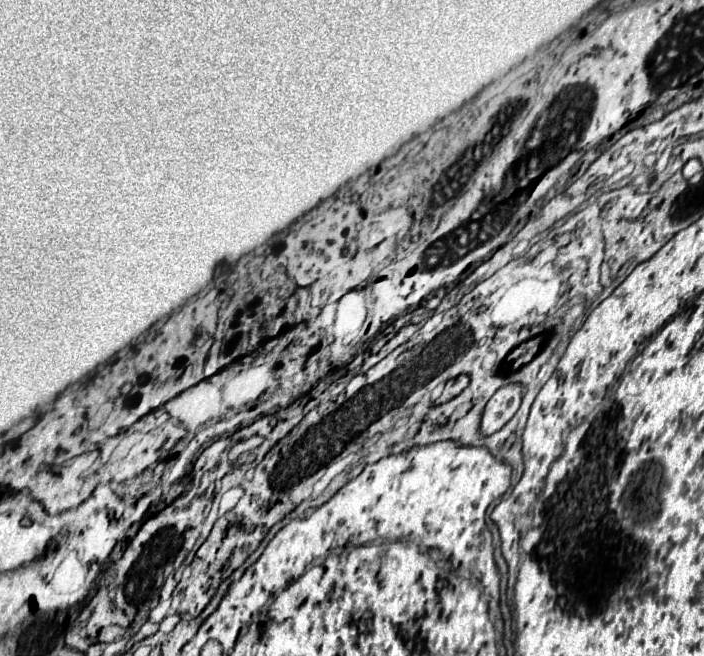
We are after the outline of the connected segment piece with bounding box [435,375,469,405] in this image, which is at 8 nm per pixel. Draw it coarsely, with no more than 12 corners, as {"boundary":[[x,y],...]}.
{"boundary":[[467,375],[445,385],[435,405],[451,401],[469,385]]}

